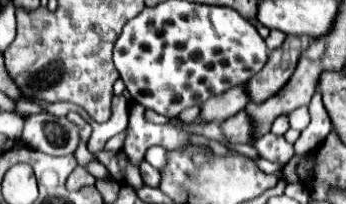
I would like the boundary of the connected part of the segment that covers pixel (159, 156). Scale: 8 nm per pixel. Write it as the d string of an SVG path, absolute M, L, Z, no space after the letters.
M151 147L147 153L145 153L145 161L149 165L153 165L155 169L163 169L165 167L165 161L167 161L167 151L161 149L161 147Z

